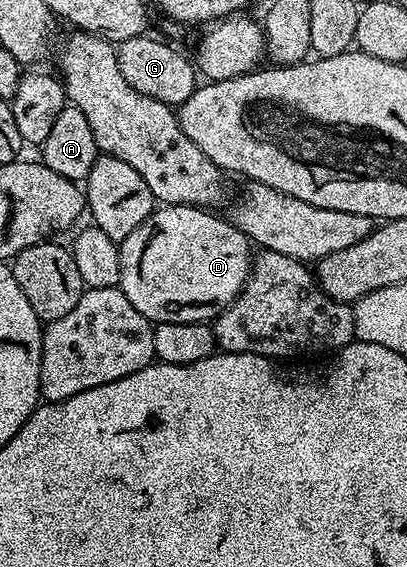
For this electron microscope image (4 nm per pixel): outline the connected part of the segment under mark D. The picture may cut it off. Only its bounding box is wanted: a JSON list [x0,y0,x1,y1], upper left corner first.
[119,203,254,324]

